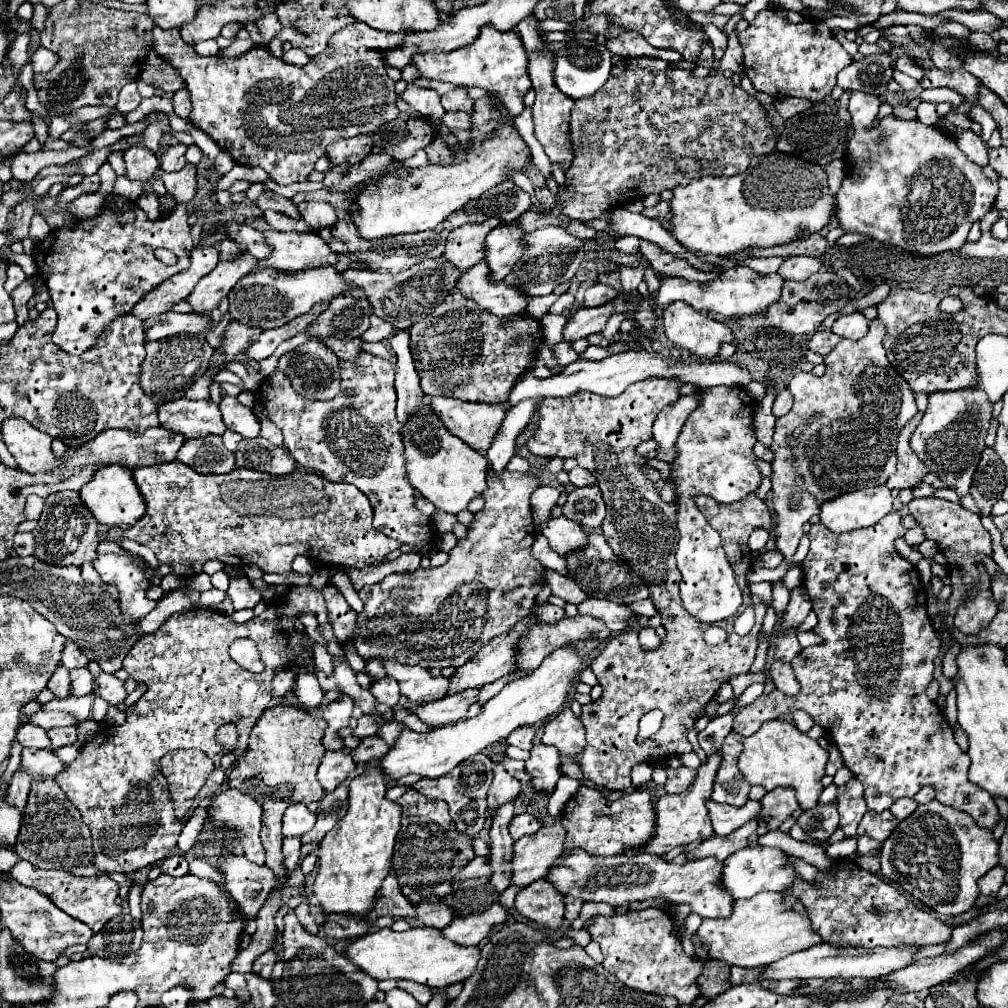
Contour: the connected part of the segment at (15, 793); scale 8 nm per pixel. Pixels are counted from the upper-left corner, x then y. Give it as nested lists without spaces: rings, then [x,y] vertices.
[[[20,768],[16,770],[10,786],[8,786],[8,796],[6,796],[6,802],[14,808],[20,810],[20,814],[24,814],[24,808],[28,804],[28,794],[30,794],[30,784],[32,784],[32,778],[28,778],[28,774],[24,774]]]

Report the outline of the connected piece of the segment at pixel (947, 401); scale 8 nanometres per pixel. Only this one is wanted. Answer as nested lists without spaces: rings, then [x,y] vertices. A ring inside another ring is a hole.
[[[968,390],[932,392],[928,398],[928,410],[924,412],[924,418],[910,438],[912,450],[926,464],[926,468],[938,474],[938,478],[960,496],[960,504],[964,508],[976,514],[980,514],[980,508],[976,506],[968,488],[980,462],[980,454],[986,446],[984,438],[990,424],[990,412],[992,406],[984,402],[984,394],[968,394]]]

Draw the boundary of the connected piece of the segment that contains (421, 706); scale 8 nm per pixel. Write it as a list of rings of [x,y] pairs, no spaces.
[[[464,690],[460,694],[446,696],[442,700],[432,700],[432,702],[408,700],[406,708],[432,728],[448,726],[466,718],[466,710],[470,704],[476,702],[476,696],[478,696],[478,690]]]

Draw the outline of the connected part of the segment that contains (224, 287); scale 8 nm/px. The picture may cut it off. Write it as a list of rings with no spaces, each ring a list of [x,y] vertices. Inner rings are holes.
[[[242,254],[232,262],[218,262],[218,266],[204,276],[186,298],[186,302],[192,306],[192,314],[210,316],[212,310],[218,308],[220,300],[228,296],[232,286],[252,270],[252,262],[256,262],[256,258],[248,254]]]

